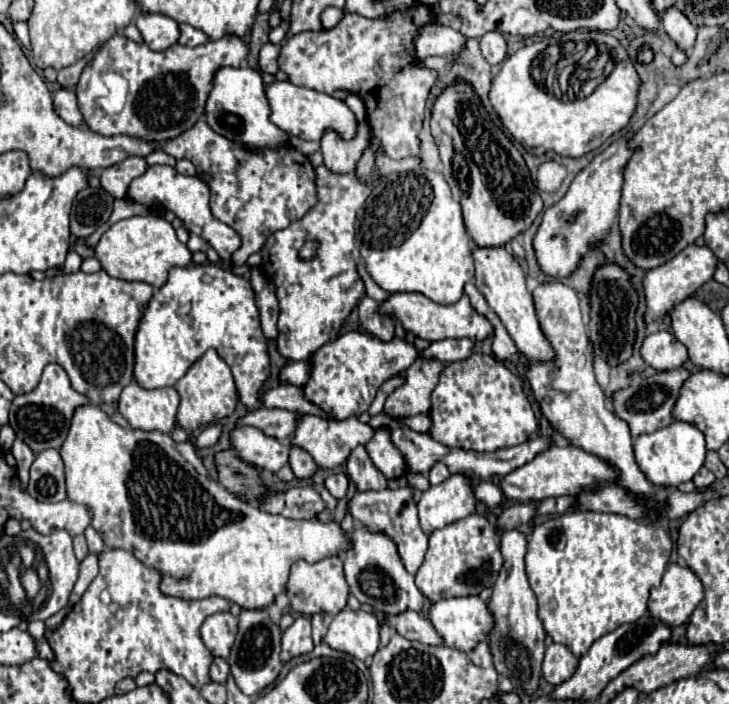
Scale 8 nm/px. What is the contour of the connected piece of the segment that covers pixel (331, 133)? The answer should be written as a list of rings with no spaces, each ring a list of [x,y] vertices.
[[[365,124],[357,126],[357,134],[351,140],[341,138],[335,130],[327,130],[321,138],[321,152],[325,158],[325,166],[329,170],[345,172],[355,170],[361,152],[369,146],[369,128]]]

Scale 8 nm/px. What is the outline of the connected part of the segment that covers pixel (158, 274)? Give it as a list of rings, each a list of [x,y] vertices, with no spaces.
[[[155,214],[131,216],[115,222],[95,246],[95,254],[109,276],[131,282],[147,282],[155,288],[161,288],[167,282],[171,268],[185,268],[193,262],[191,250],[187,248],[187,244],[179,242],[175,228],[165,218]]]

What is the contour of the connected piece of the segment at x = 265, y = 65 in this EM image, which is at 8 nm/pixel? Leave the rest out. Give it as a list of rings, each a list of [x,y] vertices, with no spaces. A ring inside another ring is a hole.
[[[267,42],[261,52],[259,52],[259,66],[263,72],[269,72],[269,74],[275,74],[279,68],[277,68],[277,58],[279,58],[279,52],[281,52],[281,44],[271,44]]]

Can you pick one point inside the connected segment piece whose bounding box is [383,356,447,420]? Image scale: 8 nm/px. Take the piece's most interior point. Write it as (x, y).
(413, 397)

